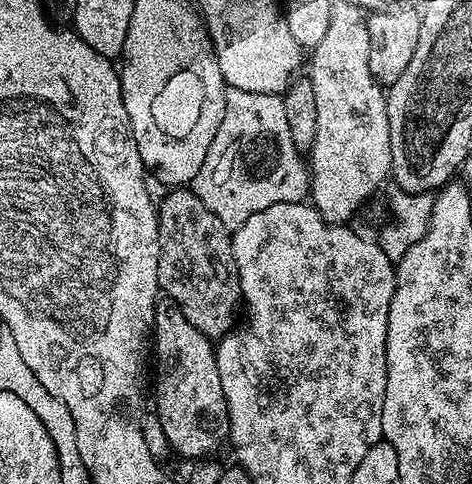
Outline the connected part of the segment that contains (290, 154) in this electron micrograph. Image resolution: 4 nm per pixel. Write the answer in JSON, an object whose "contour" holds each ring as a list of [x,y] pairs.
{"contour":[[[227,88],[220,130],[204,154],[204,166],[192,182],[192,190],[231,230],[239,228],[252,214],[277,204],[300,204],[310,195],[310,170],[288,131],[281,95],[252,94]]]}

